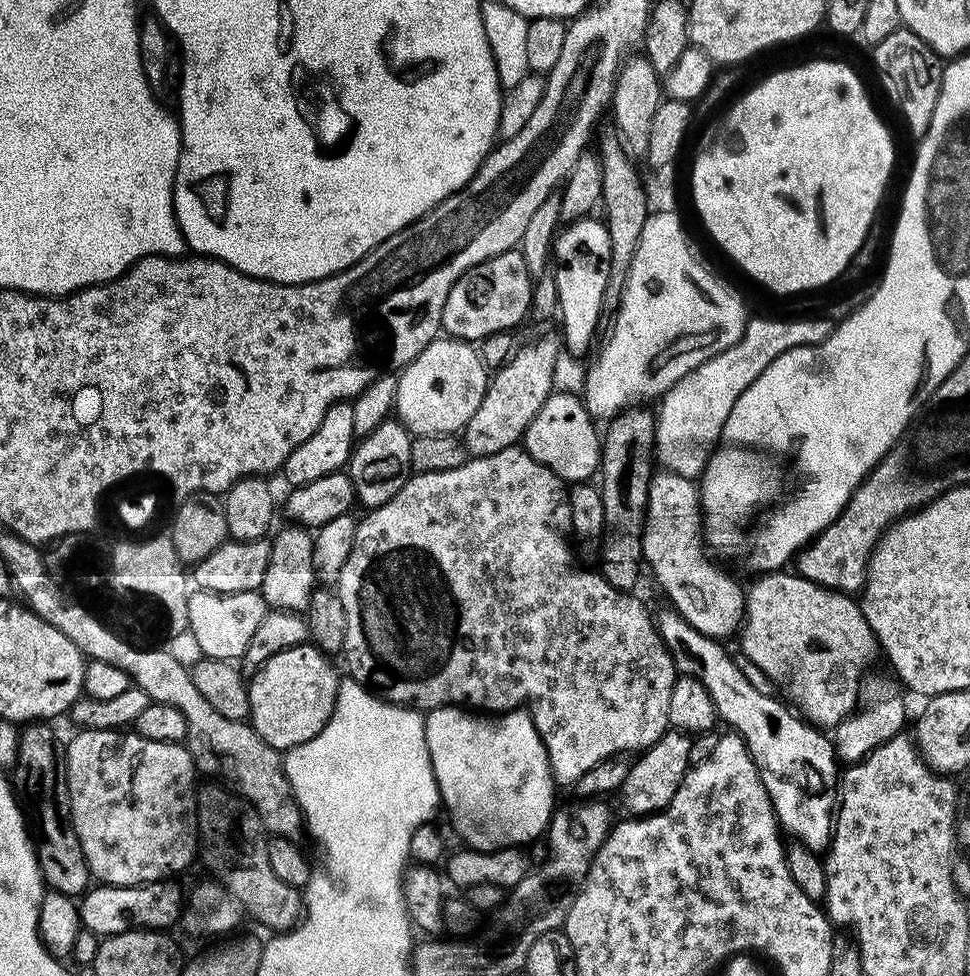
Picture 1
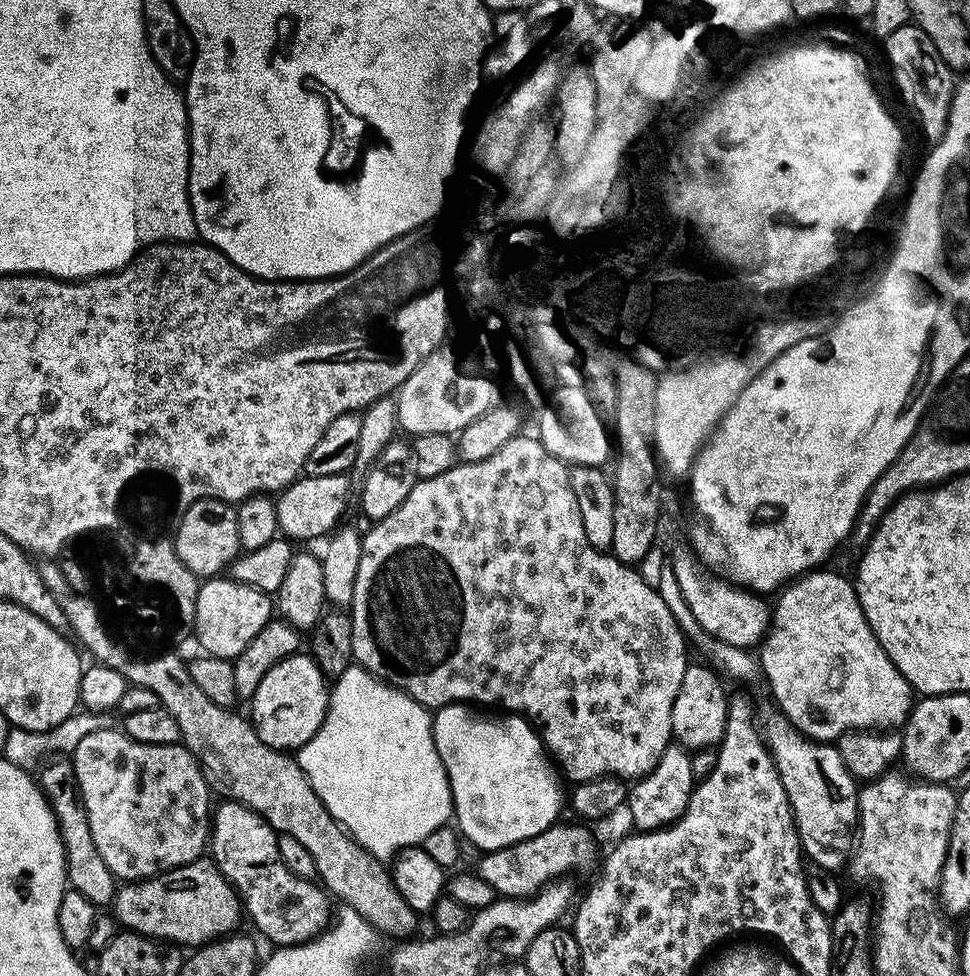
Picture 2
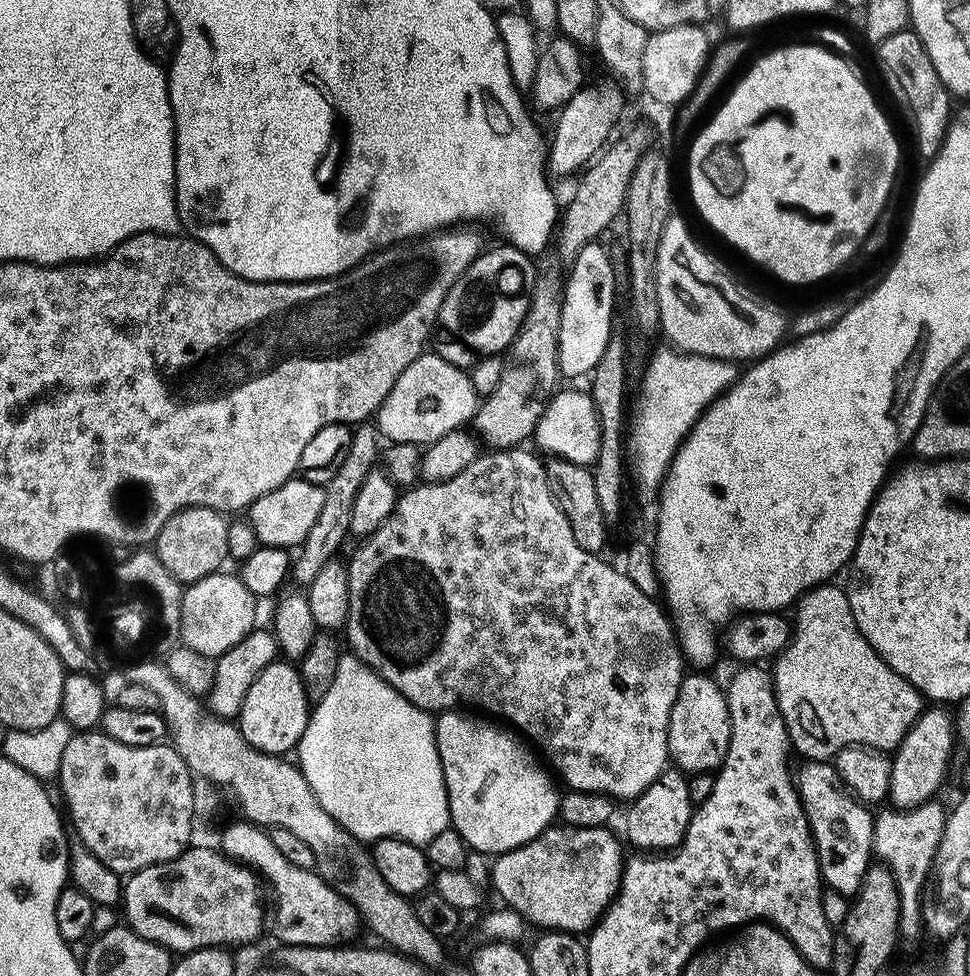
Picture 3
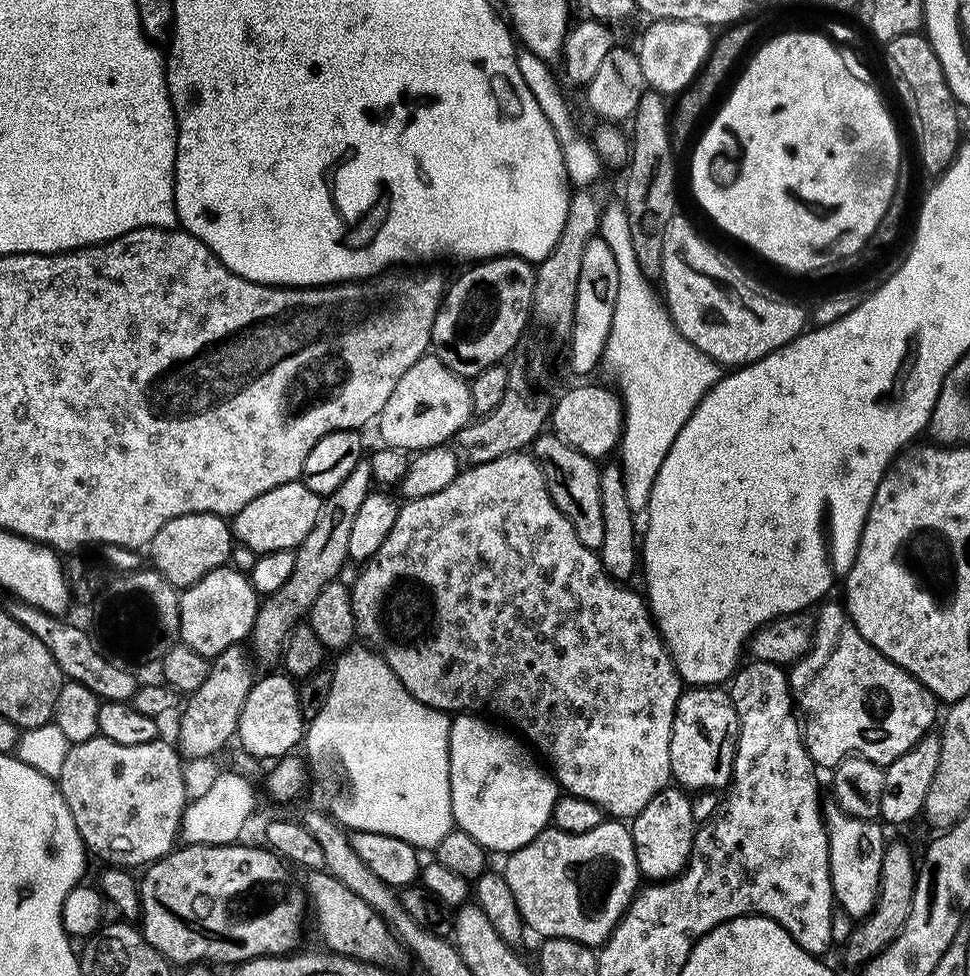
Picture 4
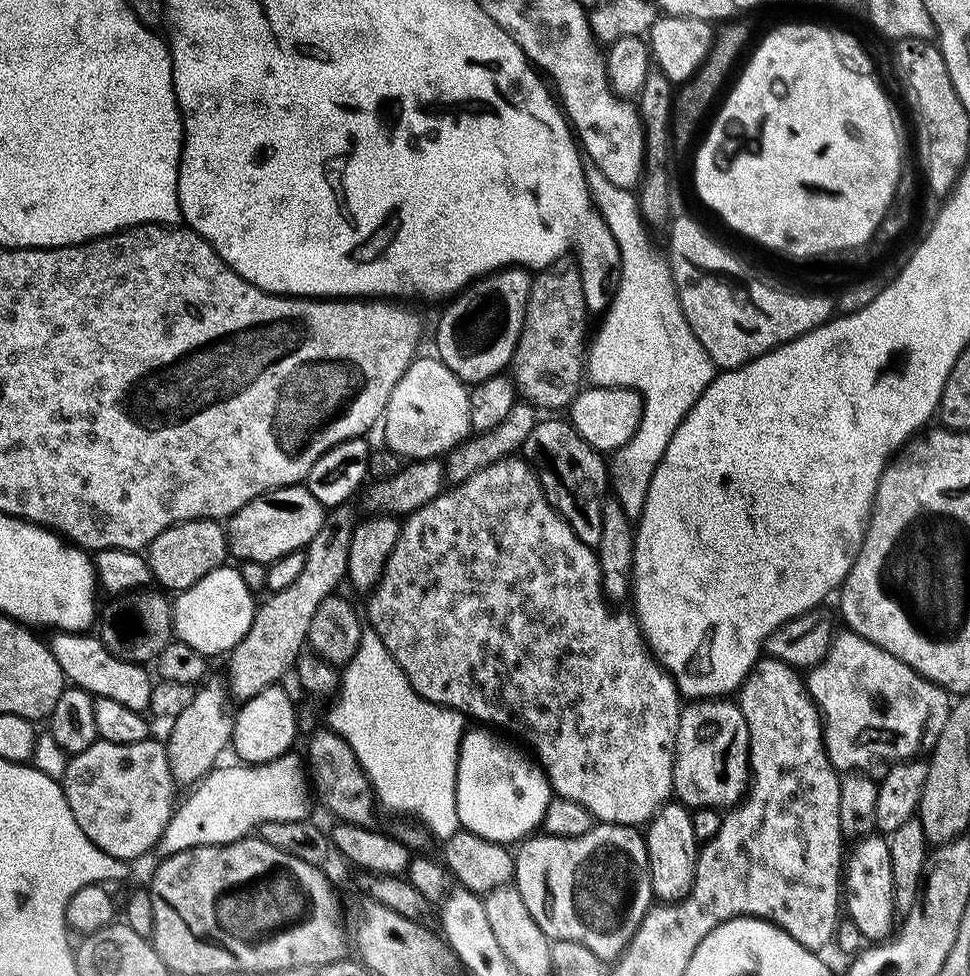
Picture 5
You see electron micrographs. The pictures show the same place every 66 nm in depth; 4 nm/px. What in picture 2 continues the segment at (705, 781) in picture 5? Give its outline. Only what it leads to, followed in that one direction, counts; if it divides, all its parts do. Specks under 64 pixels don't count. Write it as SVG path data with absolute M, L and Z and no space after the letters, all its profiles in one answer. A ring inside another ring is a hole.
M689 663L686 674L682 674L682 686L678 686L678 698L674 698L674 710L670 710L672 738L681 748L692 754L712 750L724 737L728 721L730 696L724 693L721 677L703 663Z

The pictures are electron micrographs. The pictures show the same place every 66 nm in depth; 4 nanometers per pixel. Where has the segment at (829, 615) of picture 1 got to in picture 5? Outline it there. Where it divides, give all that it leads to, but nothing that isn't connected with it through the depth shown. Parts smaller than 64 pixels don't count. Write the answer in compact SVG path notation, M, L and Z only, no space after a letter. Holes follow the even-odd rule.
M837 631L833 635L826 658L821 664L813 666L806 676L806 691L820 709L824 749L828 752L832 767L837 770L852 770L871 760L910 760L937 747L938 734L942 734L946 722L954 712L949 693L932 680L919 676L909 664L894 658L894 654L874 646L854 631L843 631Z

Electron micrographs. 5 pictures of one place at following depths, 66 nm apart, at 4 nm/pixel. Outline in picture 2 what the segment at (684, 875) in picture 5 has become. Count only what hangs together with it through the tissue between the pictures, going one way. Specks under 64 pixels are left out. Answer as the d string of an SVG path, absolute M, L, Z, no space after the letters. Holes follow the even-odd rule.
M673 742L658 758L658 766L650 770L650 774L640 777L628 788L626 813L632 819L632 828L637 832L653 832L659 828L667 828L686 810L692 797L692 789L697 783L697 778L692 772L693 755L687 748L681 748Z

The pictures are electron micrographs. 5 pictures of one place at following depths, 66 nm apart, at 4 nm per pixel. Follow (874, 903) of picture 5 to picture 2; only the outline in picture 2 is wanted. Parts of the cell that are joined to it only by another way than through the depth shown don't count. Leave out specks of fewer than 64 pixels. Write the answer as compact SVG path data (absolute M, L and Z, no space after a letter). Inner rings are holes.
M775 706L759 709L758 728L772 753L772 761L786 790L796 829L800 835L803 855L813 865L833 874L849 863L858 832L858 781L846 770L839 747L817 742L803 736L792 727Z

